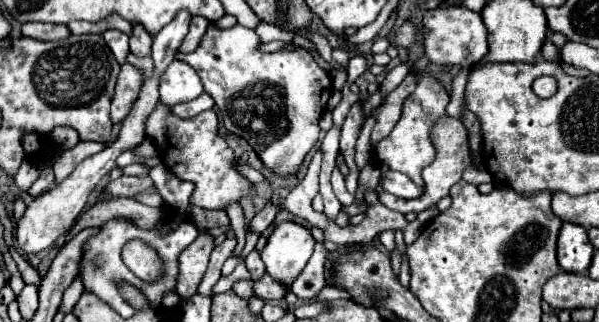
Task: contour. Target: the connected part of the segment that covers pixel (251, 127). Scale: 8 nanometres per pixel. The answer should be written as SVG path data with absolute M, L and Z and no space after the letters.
M211 24L199 48L191 54L177 54L177 60L183 60L197 70L205 92L215 100L215 108L223 126L231 134L245 138L267 170L277 176L289 178L299 172L307 152L319 140L319 118L325 112L327 100L333 92L333 80L325 70L317 66L315 58L307 50L279 50L273 54L265 54L257 50L257 44L261 44L261 40L255 30L249 30L239 24L229 30L219 30L215 28L215 24Z

